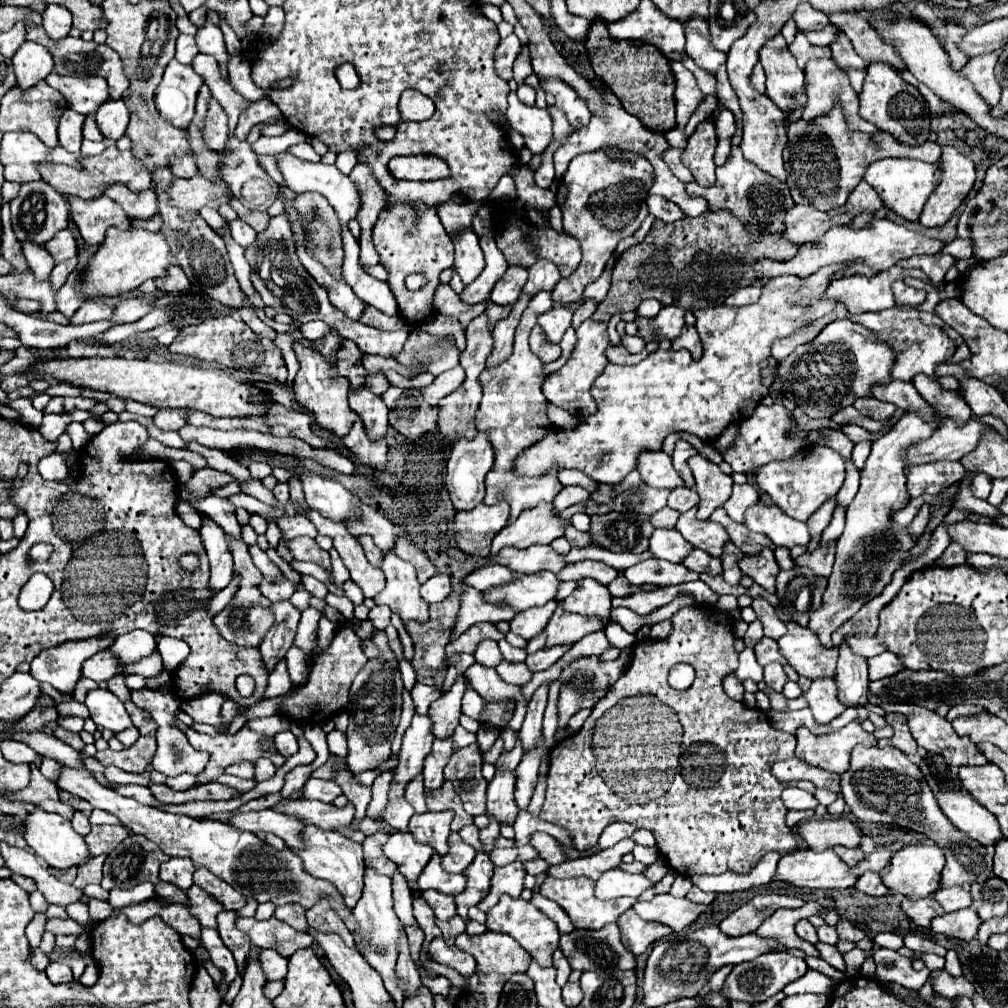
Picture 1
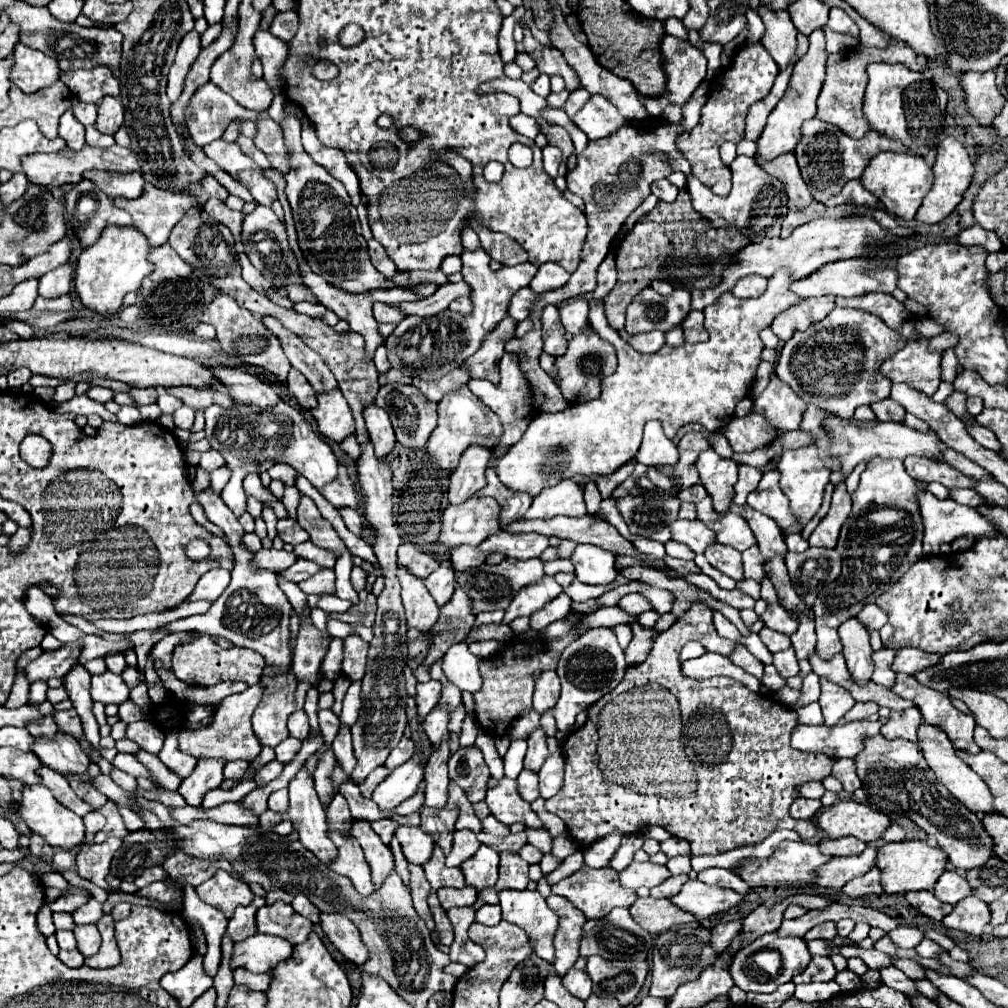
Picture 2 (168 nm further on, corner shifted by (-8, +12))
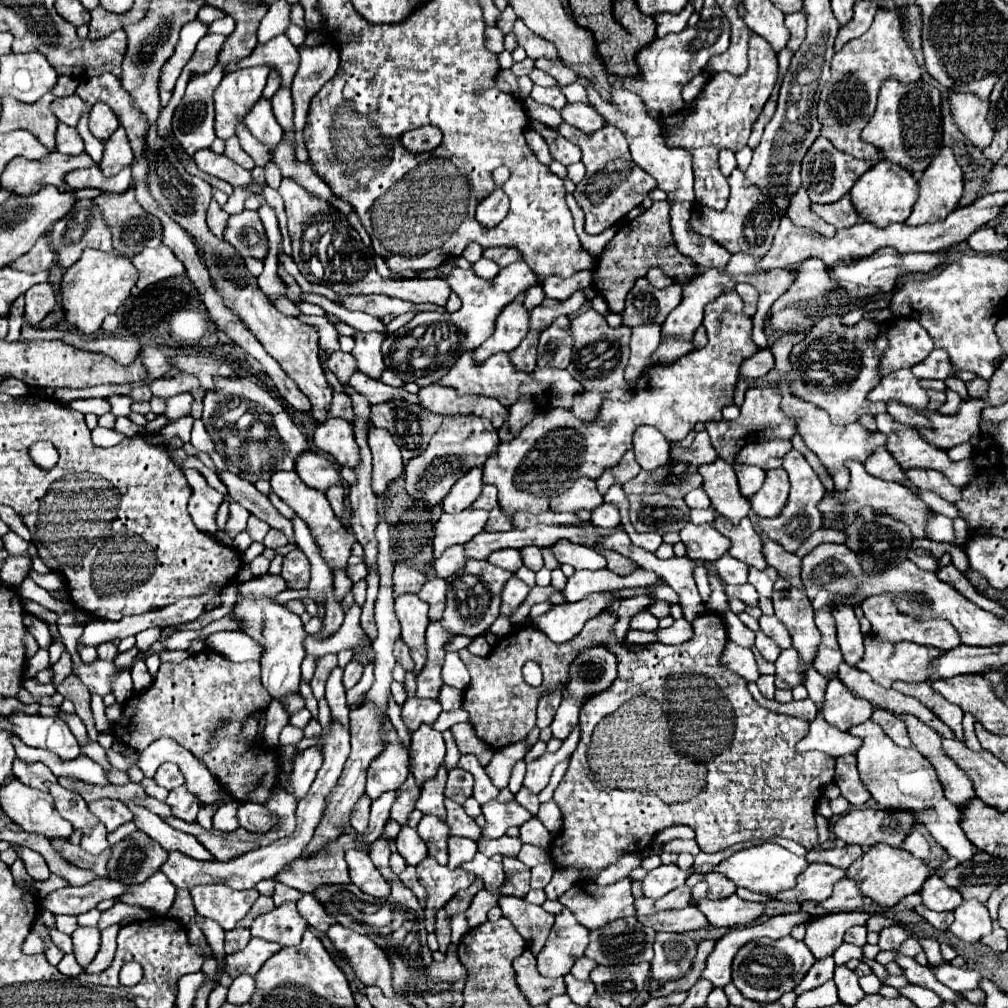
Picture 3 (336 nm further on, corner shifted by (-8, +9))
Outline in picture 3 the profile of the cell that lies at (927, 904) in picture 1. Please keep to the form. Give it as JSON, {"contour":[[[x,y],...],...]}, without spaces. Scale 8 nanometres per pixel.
{"contour":[[[923,904],[915,906],[915,912],[917,912],[919,916],[923,916],[923,918],[925,918],[931,926],[935,926],[937,930],[947,930],[947,928],[951,926],[951,922],[953,922],[953,912],[935,912],[935,910],[925,908]]]}

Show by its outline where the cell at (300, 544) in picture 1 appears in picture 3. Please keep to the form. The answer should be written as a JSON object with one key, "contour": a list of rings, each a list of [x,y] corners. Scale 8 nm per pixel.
{"contour":[[[269,530],[269,534],[265,536],[263,544],[265,544],[265,546],[269,546],[269,548],[273,548],[273,550],[277,550],[277,548],[281,548],[281,546],[287,546],[287,544],[289,544],[289,538],[287,538],[283,532]]]}

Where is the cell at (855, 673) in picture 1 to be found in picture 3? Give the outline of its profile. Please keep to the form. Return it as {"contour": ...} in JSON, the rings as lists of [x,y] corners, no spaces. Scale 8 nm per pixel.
{"contour":[[[837,606],[835,612],[835,624],[837,624],[837,640],[843,652],[843,660],[849,666],[857,666],[861,662],[861,656],[865,652],[863,646],[863,632],[859,626],[859,620],[855,618],[853,608],[849,606]]]}

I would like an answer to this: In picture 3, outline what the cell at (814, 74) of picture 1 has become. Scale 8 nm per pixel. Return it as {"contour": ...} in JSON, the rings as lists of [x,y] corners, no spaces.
{"contour":[[[877,10],[873,24],[863,36],[849,40],[831,60],[831,78],[827,80],[823,92],[821,92],[821,100],[819,100],[819,108],[817,108],[817,116],[821,122],[821,136],[829,138],[833,142],[835,148],[855,156],[855,158],[863,158],[863,160],[871,160],[873,164],[879,160],[875,146],[867,144],[861,140],[861,130],[865,128],[865,124],[869,122],[869,118],[875,112],[875,104],[877,104],[877,92],[883,80],[887,78],[897,78],[901,82],[917,82],[921,78],[921,68],[909,48],[909,44],[903,38],[903,30],[901,14],[897,10]]]}

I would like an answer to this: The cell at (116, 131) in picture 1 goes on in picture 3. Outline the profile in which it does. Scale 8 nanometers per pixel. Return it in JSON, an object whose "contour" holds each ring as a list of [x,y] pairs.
{"contour":[[[97,102],[89,112],[89,130],[93,132],[93,136],[105,142],[117,128],[119,128],[119,120],[113,114],[113,110],[107,104]]]}

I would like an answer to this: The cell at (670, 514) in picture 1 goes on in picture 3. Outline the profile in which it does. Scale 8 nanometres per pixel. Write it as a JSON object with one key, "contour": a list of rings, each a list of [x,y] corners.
{"contour":[[[709,508],[709,510],[691,510],[691,522],[693,524],[707,524],[715,518],[715,512]]]}

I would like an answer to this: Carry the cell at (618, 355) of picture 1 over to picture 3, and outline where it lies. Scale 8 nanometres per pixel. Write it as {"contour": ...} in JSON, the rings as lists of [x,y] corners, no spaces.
{"contour":[[[653,202],[649,210],[639,214],[635,220],[627,222],[619,228],[615,238],[605,246],[603,254],[599,256],[597,268],[593,272],[593,284],[597,292],[607,300],[607,306],[613,314],[623,314],[625,310],[625,296],[633,288],[633,284],[645,276],[651,268],[661,268],[671,280],[685,284],[697,274],[697,266],[689,256],[681,254],[677,246],[673,244],[671,224],[669,224],[669,210],[671,204],[665,202]]]}

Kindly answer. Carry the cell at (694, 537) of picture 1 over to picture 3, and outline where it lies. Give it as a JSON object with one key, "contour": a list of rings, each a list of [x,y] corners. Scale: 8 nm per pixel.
{"contour":[[[717,514],[711,526],[731,540],[731,548],[729,548],[731,556],[735,556],[737,560],[749,566],[755,566],[757,570],[765,570],[767,562],[761,554],[761,538],[755,534],[749,518],[743,518],[739,524],[731,524],[729,520]]]}

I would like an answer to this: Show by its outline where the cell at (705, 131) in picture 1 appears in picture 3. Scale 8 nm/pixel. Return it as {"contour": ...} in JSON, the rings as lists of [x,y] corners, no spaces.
{"contour":[[[751,34],[747,72],[741,76],[733,76],[729,72],[713,74],[703,92],[691,104],[685,106],[683,114],[663,122],[669,124],[665,126],[665,144],[671,148],[673,146],[683,148],[693,156],[697,202],[711,206],[715,210],[723,210],[727,206],[729,184],[719,170],[717,154],[721,148],[731,148],[737,152],[747,144],[751,126],[761,114],[765,102],[769,100],[775,82],[777,82],[777,56],[761,36]]]}

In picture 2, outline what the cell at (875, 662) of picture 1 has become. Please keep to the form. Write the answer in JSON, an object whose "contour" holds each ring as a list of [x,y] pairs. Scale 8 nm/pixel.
{"contour":[[[913,647],[897,649],[897,659],[893,661],[893,671],[913,675],[913,673],[919,673],[923,669],[937,665],[937,661],[941,661],[941,657],[943,655],[939,655],[939,653],[927,653],[927,651],[913,649]]]}

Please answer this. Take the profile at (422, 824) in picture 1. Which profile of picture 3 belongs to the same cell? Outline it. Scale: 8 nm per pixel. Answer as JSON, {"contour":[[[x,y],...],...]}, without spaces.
{"contour":[[[423,816],[417,826],[419,836],[425,840],[429,854],[437,858],[439,864],[447,864],[447,840],[449,840],[449,824],[439,820],[437,816]]]}

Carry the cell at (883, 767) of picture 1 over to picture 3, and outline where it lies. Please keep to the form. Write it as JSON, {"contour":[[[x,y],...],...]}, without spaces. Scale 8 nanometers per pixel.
{"contour":[[[873,720],[853,726],[849,732],[863,740],[863,746],[857,752],[859,776],[881,808],[907,810],[913,814],[927,810],[927,816],[915,816],[915,820],[921,822],[929,830],[929,834],[947,850],[947,854],[957,858],[957,862],[971,860],[977,852],[981,852],[973,842],[967,840],[965,832],[961,830],[961,808],[951,804],[943,796],[943,788],[933,772],[933,766],[929,764],[929,760],[925,760],[925,756],[921,756],[917,748],[897,746]]]}

